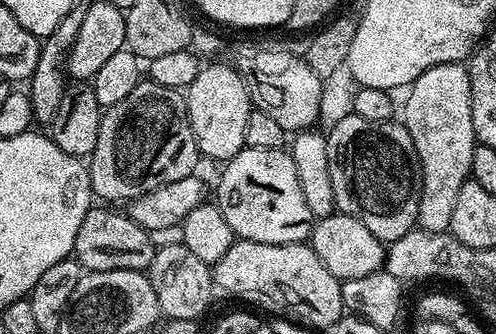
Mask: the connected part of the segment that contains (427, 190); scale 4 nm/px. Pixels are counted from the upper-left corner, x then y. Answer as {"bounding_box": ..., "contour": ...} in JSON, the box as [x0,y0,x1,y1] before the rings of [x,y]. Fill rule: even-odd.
{"bounding_box":[400,62,476,232],"contour":[[[459,62],[432,66],[432,70],[424,70],[424,74],[409,85],[406,94],[406,105],[400,108],[400,120],[408,134],[412,134],[418,155],[420,206],[417,227],[425,232],[449,232],[456,194],[460,194],[460,186],[470,179],[472,150],[476,143],[467,65]]]}

